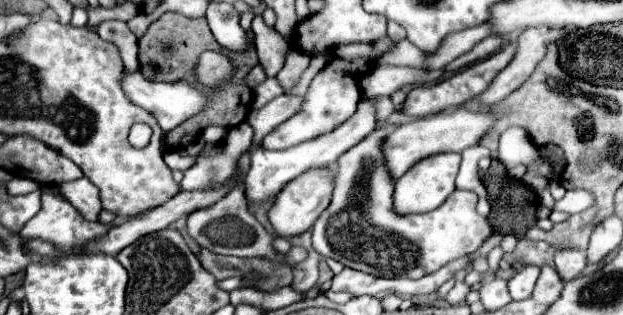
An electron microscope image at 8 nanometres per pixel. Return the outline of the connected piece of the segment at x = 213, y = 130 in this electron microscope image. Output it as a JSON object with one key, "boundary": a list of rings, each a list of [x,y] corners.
{"boundary":[[[209,126],[203,132],[203,138],[206,143],[219,143],[225,139],[228,130],[222,128],[222,126]]]}

